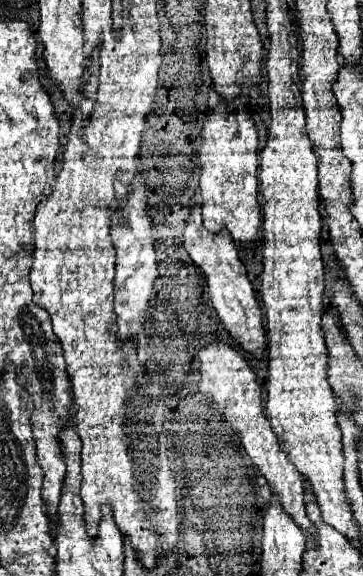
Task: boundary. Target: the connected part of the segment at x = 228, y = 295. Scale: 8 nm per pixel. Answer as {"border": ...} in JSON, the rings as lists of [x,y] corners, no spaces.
{"border":[[[195,206],[187,226],[185,226],[185,240],[183,246],[191,260],[205,272],[207,276],[207,286],[211,294],[213,308],[217,310],[217,316],[223,324],[223,330],[233,338],[237,346],[241,346],[245,352],[253,354],[257,360],[263,358],[267,350],[267,332],[263,328],[263,316],[259,310],[259,304],[255,300],[255,290],[247,278],[247,270],[243,262],[239,260],[237,246],[229,238],[229,232],[219,232],[211,234],[203,224],[201,224],[201,208]]]}

